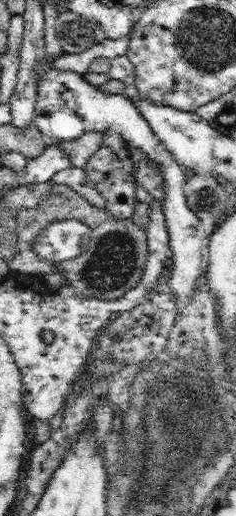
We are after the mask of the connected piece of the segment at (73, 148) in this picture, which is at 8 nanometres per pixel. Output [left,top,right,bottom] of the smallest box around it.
[48,131,103,168]

